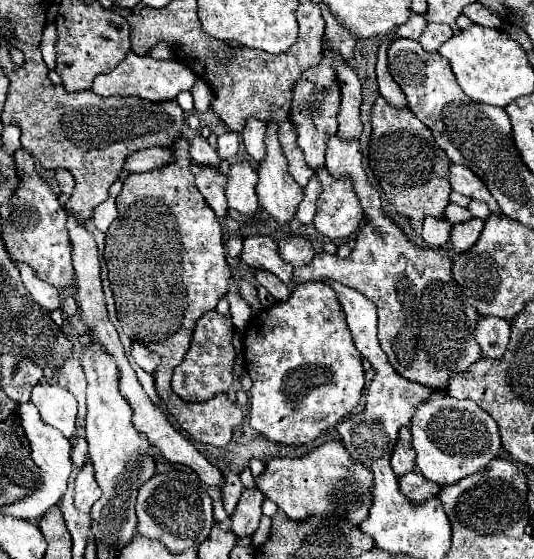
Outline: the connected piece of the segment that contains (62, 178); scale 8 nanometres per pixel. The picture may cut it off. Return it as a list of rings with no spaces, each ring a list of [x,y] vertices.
[[[58,169],[59,170],[59,188],[61,188],[61,192],[63,194],[73,194],[73,176],[69,174],[68,170],[65,169]]]

